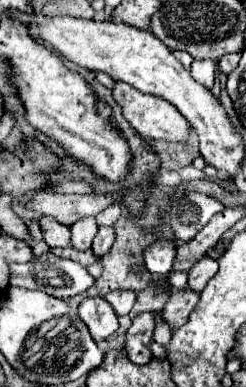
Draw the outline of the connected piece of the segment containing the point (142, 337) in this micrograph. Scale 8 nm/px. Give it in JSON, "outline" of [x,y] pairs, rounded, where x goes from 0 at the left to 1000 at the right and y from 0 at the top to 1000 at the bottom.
{"outline":[[[598,804],[541,824],[541,840],[516,855],[516,881],[508,881],[508,902],[541,938],[589,943],[622,928],[622,912],[606,902],[606,891],[622,886],[622,855],[630,855],[622,809]]]}

